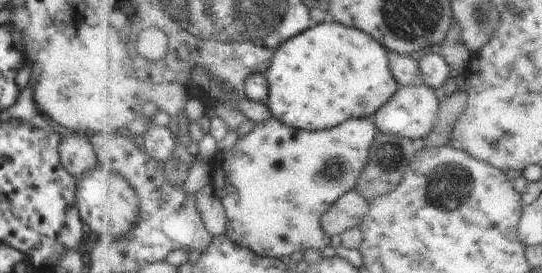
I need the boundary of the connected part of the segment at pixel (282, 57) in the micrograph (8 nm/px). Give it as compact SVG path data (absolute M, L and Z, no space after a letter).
M334 19L314 25L277 50L271 68L266 72L271 84L270 109L285 124L308 131L331 130L352 118L374 118L401 90L392 70L392 52L372 34Z

